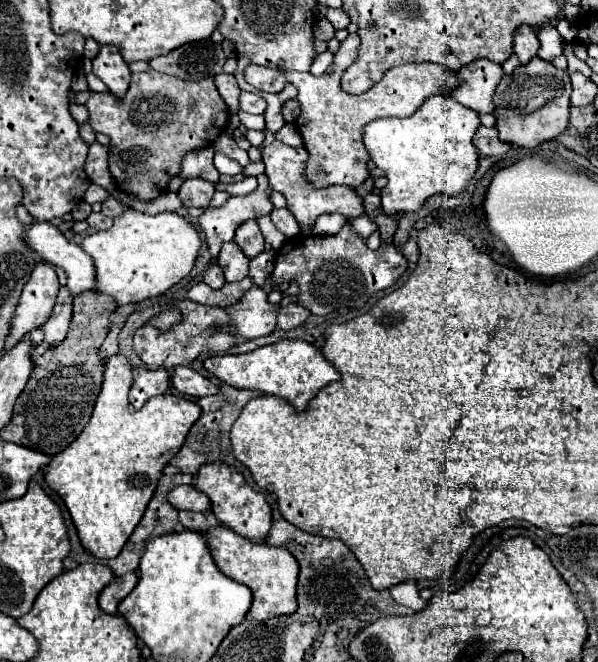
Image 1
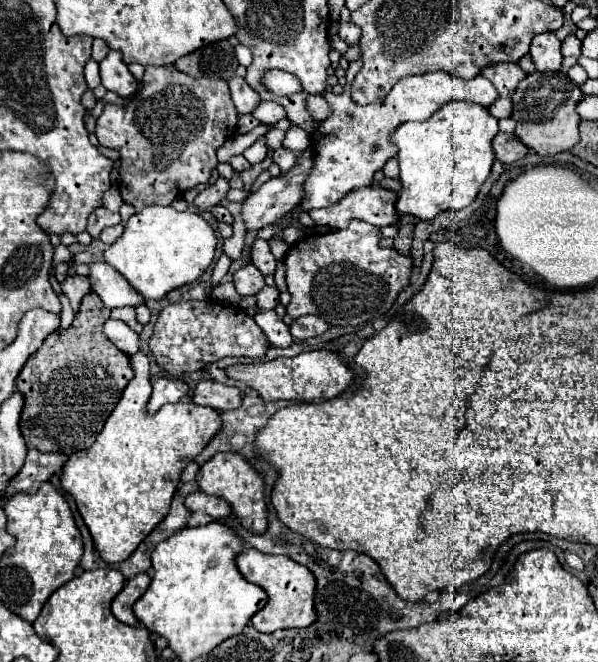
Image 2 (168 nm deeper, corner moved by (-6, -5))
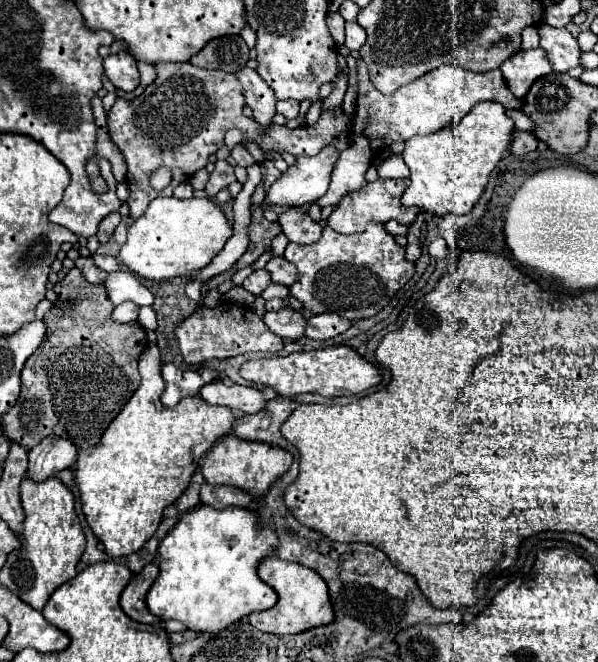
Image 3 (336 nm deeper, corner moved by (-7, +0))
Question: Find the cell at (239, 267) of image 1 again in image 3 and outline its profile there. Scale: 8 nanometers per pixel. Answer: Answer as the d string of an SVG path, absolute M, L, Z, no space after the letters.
M261 268L261 270L255 270L251 276L247 276L247 278L243 280L241 286L243 286L247 292L259 296L259 294L269 286L269 284L271 284L271 278L269 278L267 270Z

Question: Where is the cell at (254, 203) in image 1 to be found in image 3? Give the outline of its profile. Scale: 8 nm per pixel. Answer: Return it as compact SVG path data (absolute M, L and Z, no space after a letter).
M325 146L319 154L315 156L297 156L297 162L287 168L287 172L281 174L279 180L271 184L267 190L263 206L305 206L313 204L317 198L321 198L327 192L331 170L335 166L335 160L339 156L339 150L333 146Z

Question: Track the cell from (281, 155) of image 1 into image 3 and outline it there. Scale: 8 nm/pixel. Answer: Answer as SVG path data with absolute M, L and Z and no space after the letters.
M379 178L375 182L365 184L361 190L357 190L355 194L347 194L347 198L343 198L343 202L337 204L337 208L329 216L329 226L341 234L355 234L355 232L363 232L369 220L375 220L381 224L385 224L389 220L397 220L399 224L411 224L415 220L419 208L405 208L399 202L407 184L409 184L407 178L397 178L397 180Z

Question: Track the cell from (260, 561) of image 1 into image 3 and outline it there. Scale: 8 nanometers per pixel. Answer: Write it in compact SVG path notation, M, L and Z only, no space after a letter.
M273 554L259 562L257 574L279 596L273 608L249 614L249 624L255 626L257 630L271 632L271 634L297 634L315 626L329 624L333 620L333 608L329 602L327 584L323 582L323 578L319 578L319 574L315 574L315 570L299 566L299 562L281 560Z

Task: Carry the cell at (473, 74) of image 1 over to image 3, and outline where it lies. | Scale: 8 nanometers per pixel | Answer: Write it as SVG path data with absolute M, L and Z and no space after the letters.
M519 50L507 62L503 62L501 72L513 96L523 100L537 78L551 74L551 64L545 58L545 50Z

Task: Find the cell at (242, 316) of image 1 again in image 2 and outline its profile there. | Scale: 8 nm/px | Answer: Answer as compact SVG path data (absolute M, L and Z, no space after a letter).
M258 311L254 317L258 327L266 333L270 345L274 347L290 347L294 343L290 335L290 327L282 321L282 317L276 315L276 311Z

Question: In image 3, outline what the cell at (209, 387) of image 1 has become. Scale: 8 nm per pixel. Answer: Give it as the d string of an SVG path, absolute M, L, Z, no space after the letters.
M209 382L201 388L199 396L209 404L221 404L231 410L241 410L243 414L255 414L265 406L265 398L259 390L239 384Z

